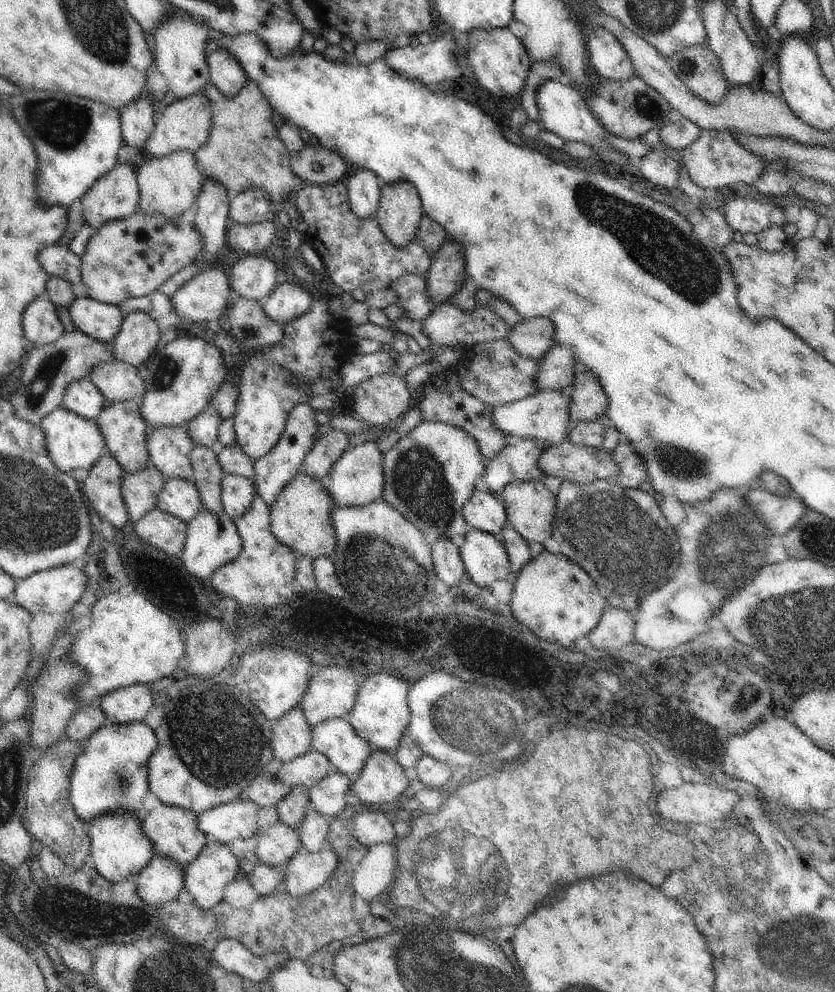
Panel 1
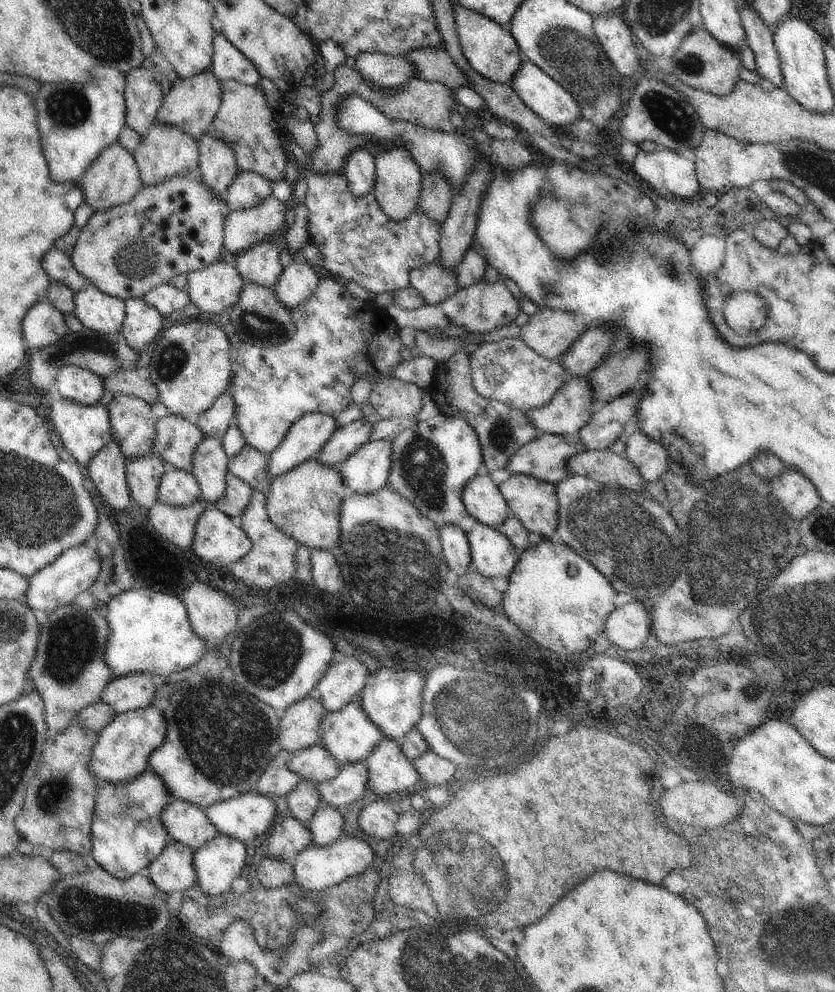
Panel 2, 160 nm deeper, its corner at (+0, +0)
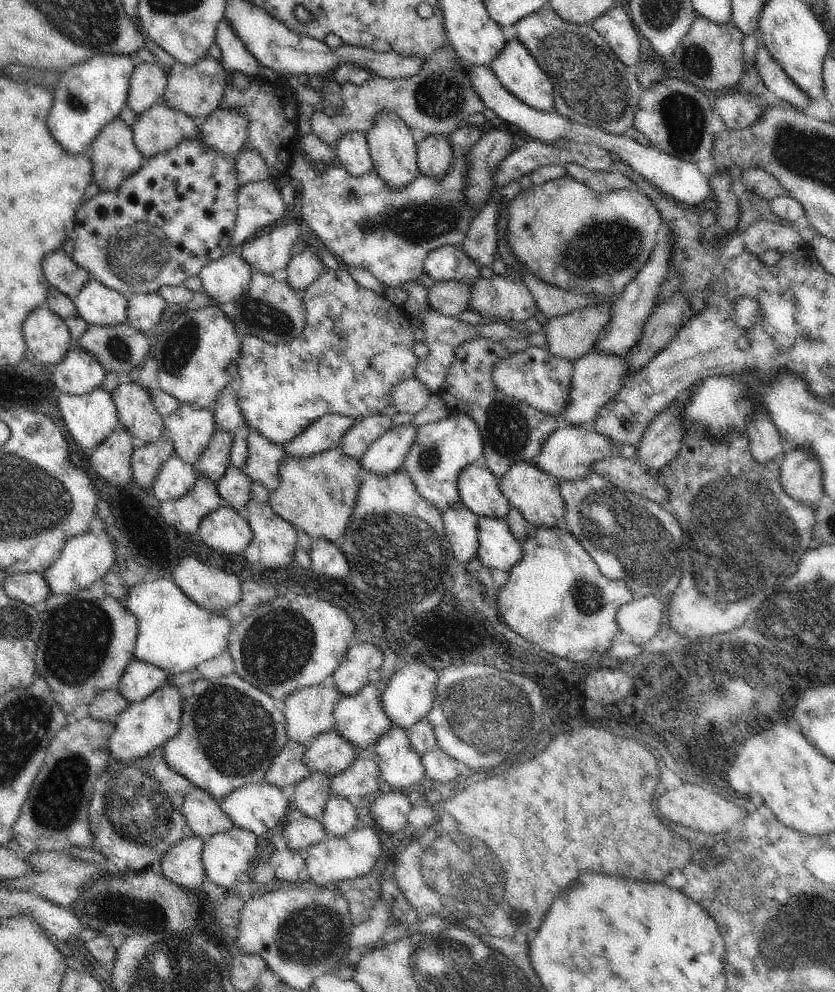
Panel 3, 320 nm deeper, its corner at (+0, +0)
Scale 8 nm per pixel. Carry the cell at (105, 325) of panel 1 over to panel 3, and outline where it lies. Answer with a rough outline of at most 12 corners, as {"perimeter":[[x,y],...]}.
{"perimeter":[[91,278],[74,300],[88,325],[127,322],[129,299]]}

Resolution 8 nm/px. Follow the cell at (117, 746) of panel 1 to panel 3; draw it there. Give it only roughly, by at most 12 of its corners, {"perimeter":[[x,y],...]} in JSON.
{"perimeter":[[166,682],[115,720],[108,765],[146,756],[180,730],[184,696]]}

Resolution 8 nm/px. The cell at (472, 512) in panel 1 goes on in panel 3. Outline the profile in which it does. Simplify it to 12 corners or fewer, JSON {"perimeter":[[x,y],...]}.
{"perimeter":[[482,462],[458,475],[461,501],[477,517],[506,519],[511,504]]}

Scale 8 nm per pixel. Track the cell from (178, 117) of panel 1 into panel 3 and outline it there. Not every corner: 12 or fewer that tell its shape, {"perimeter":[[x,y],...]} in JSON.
{"perimeter":[[209,54],[175,61],[163,102],[200,124],[220,106],[229,75]]}

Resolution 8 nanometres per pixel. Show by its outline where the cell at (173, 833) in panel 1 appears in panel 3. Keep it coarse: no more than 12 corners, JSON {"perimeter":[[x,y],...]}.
{"perimeter":[[200,787],[186,795],[188,834],[204,841],[233,827]]}

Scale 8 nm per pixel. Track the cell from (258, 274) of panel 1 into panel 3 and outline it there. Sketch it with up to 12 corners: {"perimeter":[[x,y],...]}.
{"perimeter":[[292,222],[244,243],[254,273],[284,270],[305,237]]}

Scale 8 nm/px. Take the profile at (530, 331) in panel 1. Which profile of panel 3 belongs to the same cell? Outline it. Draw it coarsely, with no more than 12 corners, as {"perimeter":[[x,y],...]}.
{"perimeter":[[608,301],[548,320],[548,350],[572,362],[593,351]]}

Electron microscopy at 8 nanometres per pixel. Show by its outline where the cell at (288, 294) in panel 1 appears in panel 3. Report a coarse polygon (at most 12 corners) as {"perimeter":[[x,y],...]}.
{"perimeter":[[309,248],[294,255],[287,281],[306,290],[325,270],[320,256]]}

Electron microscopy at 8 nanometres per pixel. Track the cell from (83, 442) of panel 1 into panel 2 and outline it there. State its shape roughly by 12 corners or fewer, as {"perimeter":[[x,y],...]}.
{"perimeter":[[60,399],[50,420],[80,466],[112,440],[109,407]]}

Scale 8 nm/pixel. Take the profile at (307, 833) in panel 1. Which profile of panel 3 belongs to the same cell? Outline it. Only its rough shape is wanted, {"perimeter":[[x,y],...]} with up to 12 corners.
{"perimeter":[[332,796],[320,818],[328,837],[358,826],[356,802]]}

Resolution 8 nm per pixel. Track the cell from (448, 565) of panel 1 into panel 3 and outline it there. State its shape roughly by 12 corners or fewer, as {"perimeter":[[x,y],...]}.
{"perimeter":[[460,500],[443,512],[456,562],[477,554],[477,516]]}

